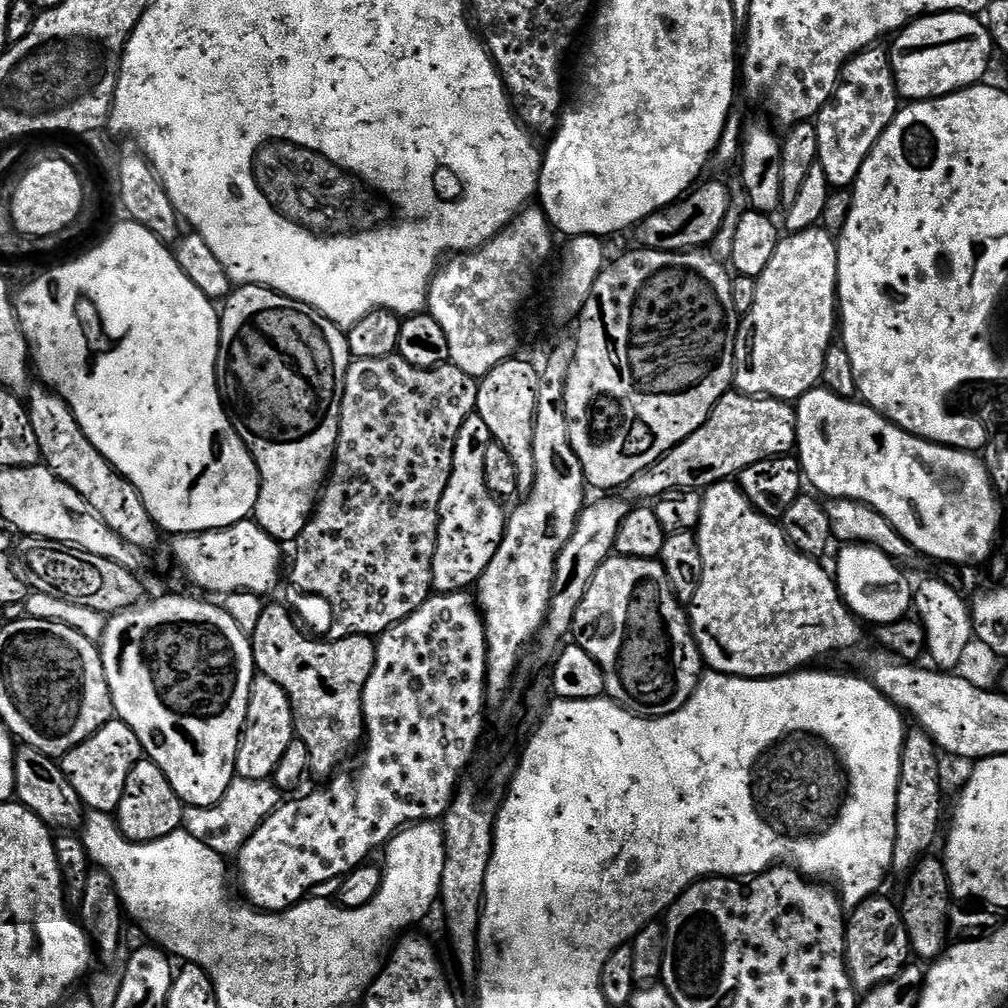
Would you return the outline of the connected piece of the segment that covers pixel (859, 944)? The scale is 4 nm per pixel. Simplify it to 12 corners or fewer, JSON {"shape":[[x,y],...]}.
{"shape":[[897,901],[851,909],[844,962],[857,993],[898,978],[912,943]]}

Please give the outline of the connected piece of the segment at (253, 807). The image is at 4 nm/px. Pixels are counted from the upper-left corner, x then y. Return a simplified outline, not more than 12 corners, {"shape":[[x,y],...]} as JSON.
{"shape":[[235,779],[212,808],[183,827],[225,858],[274,814],[272,780]]}

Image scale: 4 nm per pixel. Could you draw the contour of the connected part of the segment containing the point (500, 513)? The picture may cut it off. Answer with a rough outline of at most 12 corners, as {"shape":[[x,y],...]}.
{"shape":[[482,418],[462,422],[432,586],[471,589],[504,537]]}

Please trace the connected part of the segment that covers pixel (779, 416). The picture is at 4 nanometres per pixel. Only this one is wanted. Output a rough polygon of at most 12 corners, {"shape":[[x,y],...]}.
{"shape":[[730,390],[626,485],[633,501],[703,490],[789,455],[789,401]]}

